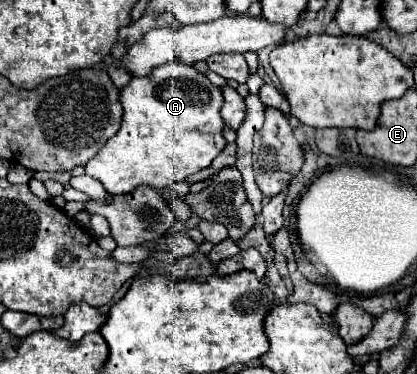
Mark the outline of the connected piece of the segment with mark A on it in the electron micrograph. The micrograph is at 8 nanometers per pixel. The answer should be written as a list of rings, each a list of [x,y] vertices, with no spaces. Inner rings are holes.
[[[170,61],[146,77],[132,77],[120,91],[120,103],[124,107],[120,131],[84,165],[86,175],[102,181],[112,195],[126,195],[142,185],[166,189],[210,167],[226,145],[220,117],[222,87],[212,85],[204,73],[190,65]]]

